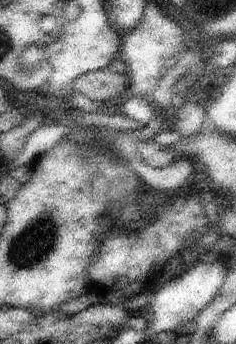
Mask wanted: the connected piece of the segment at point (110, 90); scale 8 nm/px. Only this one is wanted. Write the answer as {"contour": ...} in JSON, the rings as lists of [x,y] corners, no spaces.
{"contour":[[[108,68],[86,72],[74,82],[73,92],[105,102],[121,96],[126,91],[128,79],[127,74],[113,73]]]}

